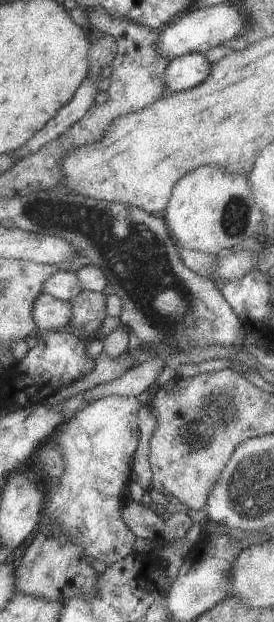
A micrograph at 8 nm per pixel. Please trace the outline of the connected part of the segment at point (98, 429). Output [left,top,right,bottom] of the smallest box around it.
[39,395,141,565]

